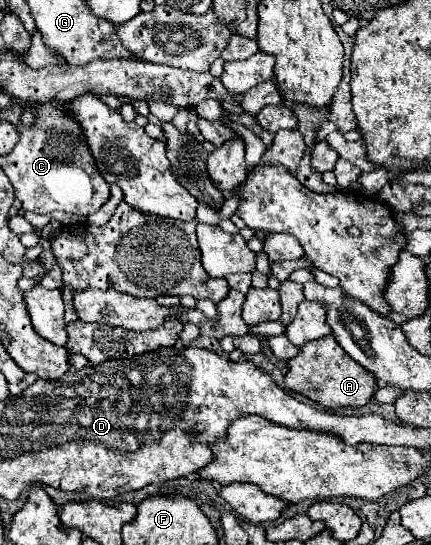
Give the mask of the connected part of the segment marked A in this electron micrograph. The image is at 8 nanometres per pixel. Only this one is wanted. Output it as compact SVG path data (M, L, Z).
M326 335L318 341L310 341L300 347L298 355L288 361L284 385L288 391L302 393L306 399L326 409L362 407L372 401L372 395L376 391L376 381L372 373L364 371L356 361L348 359L348 355L344 355L344 349L336 343L334 335Z

